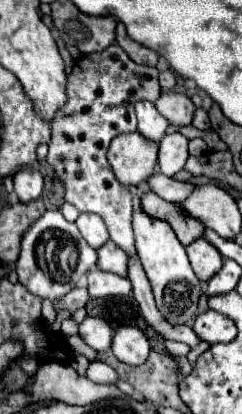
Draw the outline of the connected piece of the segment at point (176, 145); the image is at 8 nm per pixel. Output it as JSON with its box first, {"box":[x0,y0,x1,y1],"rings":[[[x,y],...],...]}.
{"box":[159,132,189,176],"rings":[[[181,132],[167,134],[159,142],[159,168],[165,176],[175,176],[179,170],[185,168],[185,162],[189,158],[187,142],[189,140]]]}

